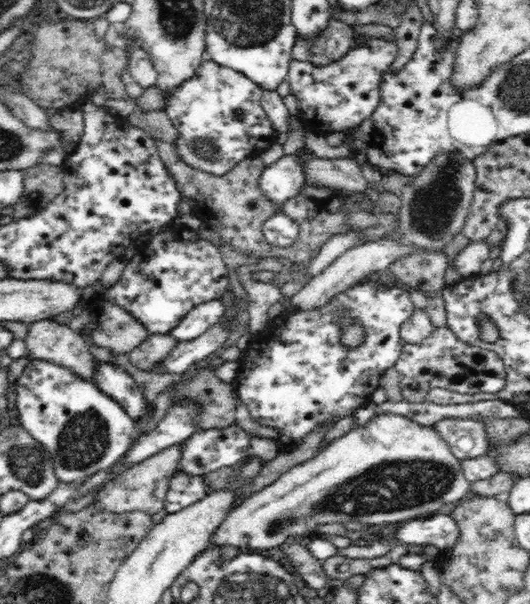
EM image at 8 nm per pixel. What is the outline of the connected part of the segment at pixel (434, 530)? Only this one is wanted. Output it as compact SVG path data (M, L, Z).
M444 514L408 520L403 527L394 529L397 545L433 545L440 551L458 541L459 530L455 521Z

